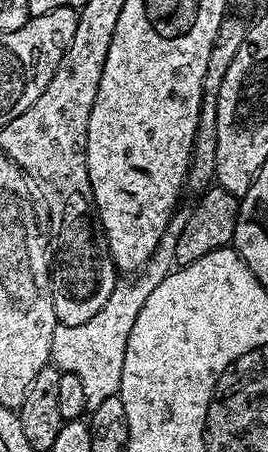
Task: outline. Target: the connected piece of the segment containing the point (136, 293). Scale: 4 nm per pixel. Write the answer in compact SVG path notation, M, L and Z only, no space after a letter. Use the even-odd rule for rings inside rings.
M174 229L165 230L152 256L138 270L130 270L118 277L107 304L103 304L103 308L99 308L91 320L83 320L83 324L74 326L59 324L55 328L49 353L52 365L66 374L79 376L90 411L99 408L103 400L120 395L123 356L127 356L127 340L131 336L131 328L135 328L135 320L143 304L147 304L147 296L151 296L151 292L155 292L155 288L159 288L159 284L163 284L165 277L174 269L176 239Z

